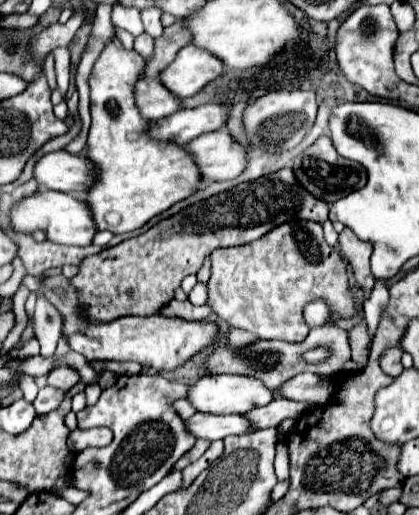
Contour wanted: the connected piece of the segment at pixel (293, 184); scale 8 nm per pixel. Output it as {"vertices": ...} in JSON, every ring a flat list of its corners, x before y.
{"vertices":[[288,167,190,205,170,219,162,219,146,233,86,257,70,285,78,293,86,323,98,325,126,315,154,315,172,301,174,289,186,275,198,273,214,249,246,245,294,219,324,223,328,219,328,203,312,197]]}

